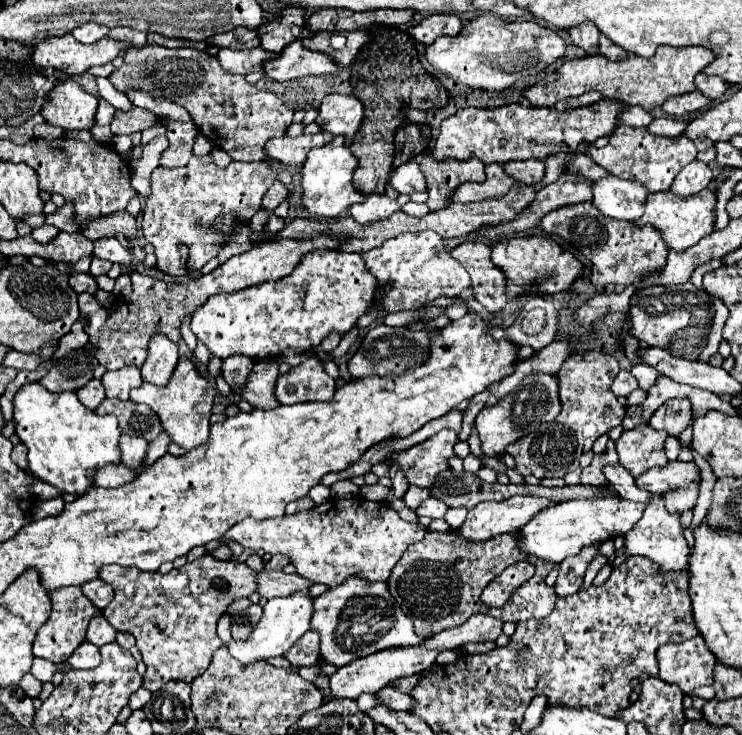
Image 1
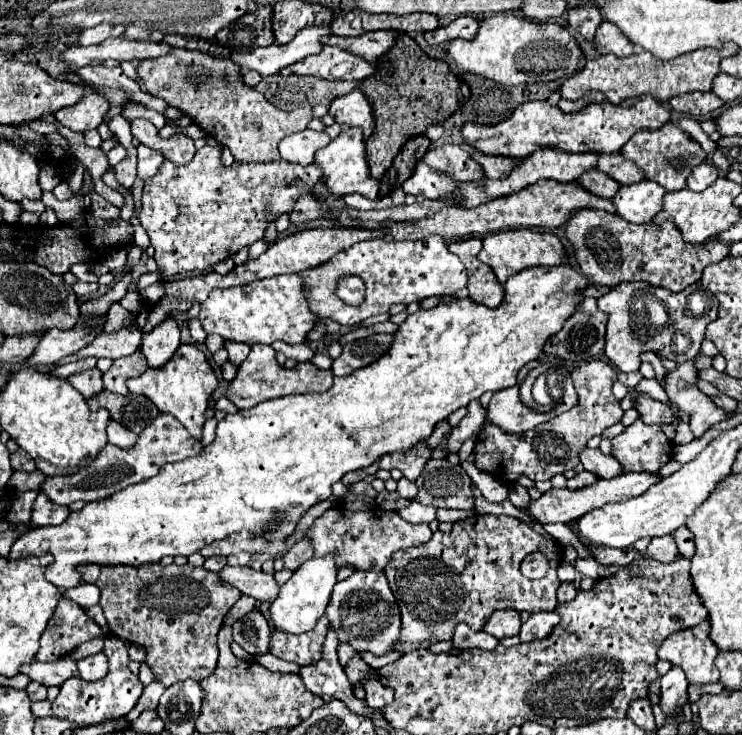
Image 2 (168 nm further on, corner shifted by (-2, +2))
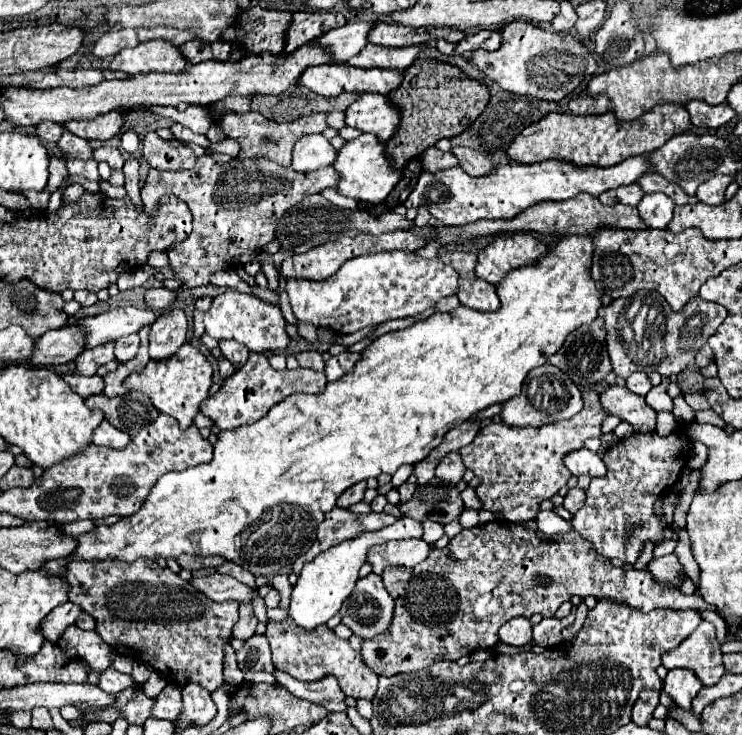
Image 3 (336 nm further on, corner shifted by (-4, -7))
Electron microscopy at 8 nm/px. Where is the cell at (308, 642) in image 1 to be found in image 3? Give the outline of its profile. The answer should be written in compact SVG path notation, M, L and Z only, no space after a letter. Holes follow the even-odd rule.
M290 617L276 623L268 621L266 625L266 639L272 649L272 663L276 669L286 671L298 681L320 681L326 675L332 675L339 681L344 695L348 697L364 697L372 699L374 691L378 687L378 675L366 667L362 661L360 651L354 651L348 641L336 637L334 631L330 631L326 625L314 629L314 631L302 631Z

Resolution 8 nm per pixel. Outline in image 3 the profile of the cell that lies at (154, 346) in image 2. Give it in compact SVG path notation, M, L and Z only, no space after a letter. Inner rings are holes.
M172 309L156 319L150 327L150 357L168 359L174 355L186 341L188 321L182 309Z

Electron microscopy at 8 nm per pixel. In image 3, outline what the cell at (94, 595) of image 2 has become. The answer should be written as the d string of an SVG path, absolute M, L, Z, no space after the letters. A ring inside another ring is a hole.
M68 601L68 603L64 603L64 605L60 605L58 609L54 609L54 611L40 623L40 631L38 631L38 633L42 633L44 639L56 643L56 641L60 639L60 635L66 631L66 627L70 627L80 613L82 613L82 609L80 609L78 605L74 605L74 603Z

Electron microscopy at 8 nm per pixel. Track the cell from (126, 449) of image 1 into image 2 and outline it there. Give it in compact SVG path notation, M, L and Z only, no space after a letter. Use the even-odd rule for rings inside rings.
M110 422L108 424L108 442L118 446L118 448L132 448L136 444L138 436L132 434L130 430L126 430L124 426L120 426L118 422Z

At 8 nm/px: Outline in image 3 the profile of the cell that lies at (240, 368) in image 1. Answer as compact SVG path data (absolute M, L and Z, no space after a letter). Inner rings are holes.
M228 339L218 341L218 347L220 347L222 355L224 355L236 369L240 369L240 367L246 363L248 353L250 353L248 347L242 347L242 343L238 343L238 341L228 341Z

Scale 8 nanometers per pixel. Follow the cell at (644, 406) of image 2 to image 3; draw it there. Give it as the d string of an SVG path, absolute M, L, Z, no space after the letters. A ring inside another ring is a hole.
M612 385L600 393L600 405L606 415L616 415L628 421L636 433L656 429L656 411L650 409L644 397L630 393L626 387Z

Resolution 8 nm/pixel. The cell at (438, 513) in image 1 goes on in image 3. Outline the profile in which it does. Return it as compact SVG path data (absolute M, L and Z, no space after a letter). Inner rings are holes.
M402 517L402 519L398 519L398 523L394 523L390 527L382 527L380 531L372 531L372 533L364 531L350 541L342 541L342 543L322 551L318 557L314 557L310 563L306 563L298 575L298 581L292 589L290 617L302 629L314 629L318 625L324 625L330 617L334 617L340 611L344 599L352 593L352 589L358 581L358 571L366 563L366 553L370 551L370 547L382 545L392 539L414 539L420 535L422 535L422 525L416 519Z

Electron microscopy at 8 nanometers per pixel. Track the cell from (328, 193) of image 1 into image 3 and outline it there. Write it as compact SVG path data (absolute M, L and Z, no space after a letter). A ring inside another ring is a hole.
M362 133L358 139L348 141L338 151L338 159L334 161L334 167L342 175L338 183L338 191L356 201L382 203L388 197L388 193L394 189L394 185L402 179L402 169L392 167L390 159L386 157L386 143L374 139L372 133Z

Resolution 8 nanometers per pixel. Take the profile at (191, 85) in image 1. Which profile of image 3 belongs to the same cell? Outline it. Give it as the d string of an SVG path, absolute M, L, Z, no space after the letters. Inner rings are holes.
M248 111L244 115L238 113L226 113L220 119L220 127L226 131L226 135L234 141L240 143L242 151L238 155L238 159L248 159L248 157L266 157L276 161L282 167L290 167L292 161L292 147L294 143L310 133L322 133L328 123L326 123L326 115L324 113L314 113L302 119L296 119L292 123L276 123L276 121L268 121L264 115L256 113L256 111Z

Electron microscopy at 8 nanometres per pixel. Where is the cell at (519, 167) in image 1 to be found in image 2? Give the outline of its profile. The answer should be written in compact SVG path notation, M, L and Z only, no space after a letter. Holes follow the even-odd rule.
M472 150L472 158L476 158L476 162L484 168L484 174L488 178L504 178L518 164L518 160L514 160L514 158L506 158L506 156L486 156L486 154L480 154L476 150Z

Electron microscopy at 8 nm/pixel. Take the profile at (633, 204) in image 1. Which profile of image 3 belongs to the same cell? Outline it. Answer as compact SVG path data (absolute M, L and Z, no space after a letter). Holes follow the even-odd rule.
M648 193L638 203L638 211L650 229L666 229L672 221L674 201L664 193Z

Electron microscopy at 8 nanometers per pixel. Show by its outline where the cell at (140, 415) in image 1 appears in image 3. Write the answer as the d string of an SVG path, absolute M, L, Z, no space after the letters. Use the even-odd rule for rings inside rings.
M130 391L122 397L110 399L104 393L90 395L86 399L86 405L102 409L104 419L128 435L136 435L142 427L150 425L160 415L152 401L140 391Z

